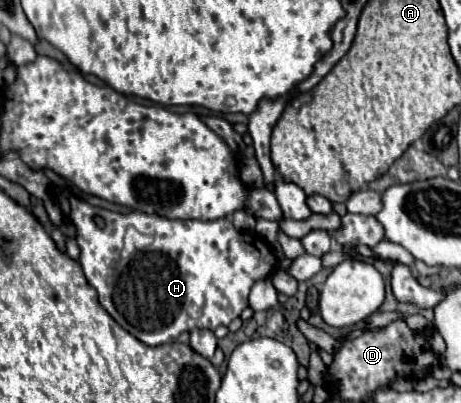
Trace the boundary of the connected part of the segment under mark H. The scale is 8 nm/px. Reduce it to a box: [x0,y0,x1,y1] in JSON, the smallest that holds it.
[57,189,277,347]

